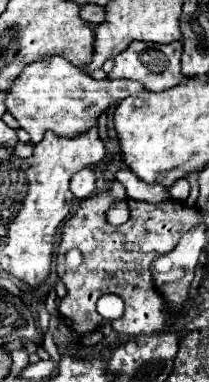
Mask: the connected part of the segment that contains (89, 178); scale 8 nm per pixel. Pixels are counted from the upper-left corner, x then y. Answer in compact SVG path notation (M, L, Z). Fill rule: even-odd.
M86 167L82 171L78 171L72 179L70 179L70 191L74 193L76 199L86 199L96 191L96 173L94 169Z

